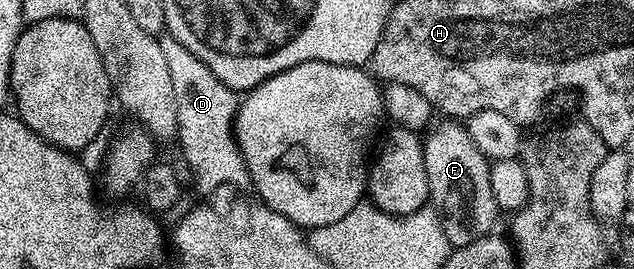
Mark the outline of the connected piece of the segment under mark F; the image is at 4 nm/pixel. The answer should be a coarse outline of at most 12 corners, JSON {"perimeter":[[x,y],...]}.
{"perimeter":[[466,123],[422,137],[430,203],[457,249],[494,229],[491,164]]}

